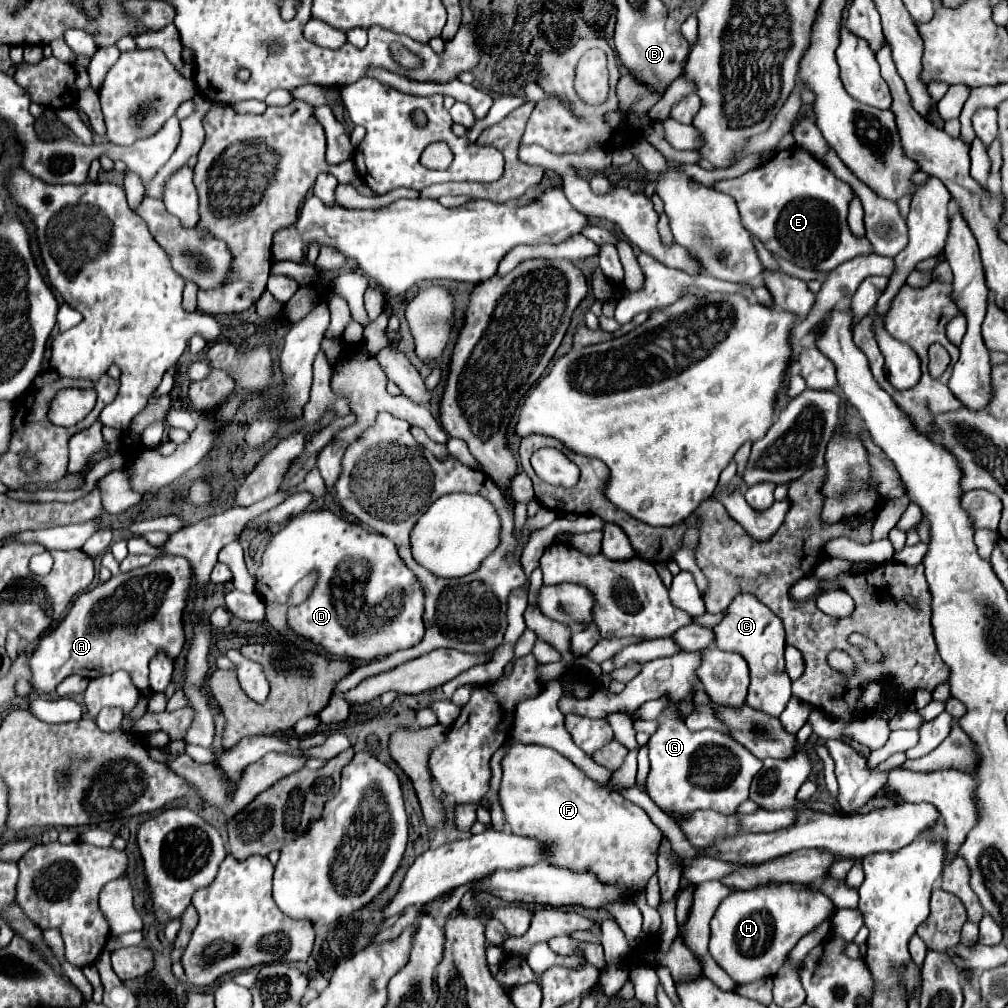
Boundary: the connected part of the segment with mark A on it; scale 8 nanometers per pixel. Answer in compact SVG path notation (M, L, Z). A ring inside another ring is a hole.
M162 556L144 568L136 568L132 572L112 576L108 582L98 584L94 590L80 594L76 598L74 606L70 608L68 616L58 624L58 628L52 630L50 634L46 634L38 642L34 654L28 662L30 672L32 672L32 676L30 676L32 688L38 694L42 694L42 692L48 694L66 676L70 676L74 672L78 676L98 678L102 674L126 670L132 676L134 686L142 692L142 700L138 700L138 708L134 708L134 712L130 712L130 716L126 716L118 728L118 732L128 734L130 724L134 722L134 716L142 716L142 712L146 710L148 698L150 698L150 688L148 688L148 664L150 664L150 660L158 652L164 652L166 656L172 656L172 658L176 658L182 652L182 646L184 646L182 610L184 610L186 596L188 596L190 588L192 588L192 570L190 570L188 560L182 556Z

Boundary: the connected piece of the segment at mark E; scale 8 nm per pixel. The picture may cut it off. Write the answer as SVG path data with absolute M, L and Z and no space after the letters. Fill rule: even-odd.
M798 146L776 152L770 162L744 176L716 182L714 190L736 198L744 228L758 238L768 252L800 268L830 272L854 256L872 252L868 240L854 238L846 224L848 206L854 198L852 188Z

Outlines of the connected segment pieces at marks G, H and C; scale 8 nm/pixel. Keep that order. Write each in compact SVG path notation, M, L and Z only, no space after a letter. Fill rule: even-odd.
M666 706L658 716L658 730L648 740L650 772L646 778L648 796L668 812L682 816L694 810L714 810L734 814L748 798L750 782L762 768L762 762L752 756L742 744L716 730L690 732L674 706Z
M778 884L732 892L722 900L710 922L710 954L736 984L770 978L782 968L796 942L828 920L834 910L828 896L822 896L812 884Z
M738 594L730 606L726 608L726 616L720 624L714 626L716 646L724 652L740 654L750 668L750 686L746 696L746 704L750 708L758 708L768 716L780 716L790 700L790 676L786 674L784 664L784 628L782 620L768 610L758 598L750 594ZM736 646L736 648L724 648Z

